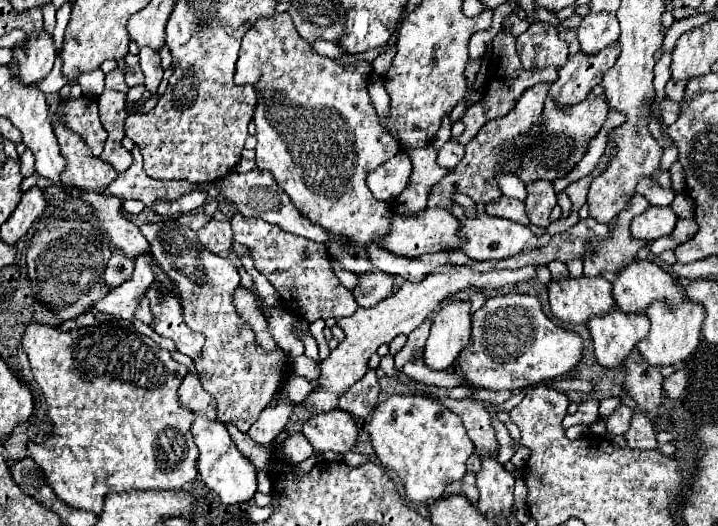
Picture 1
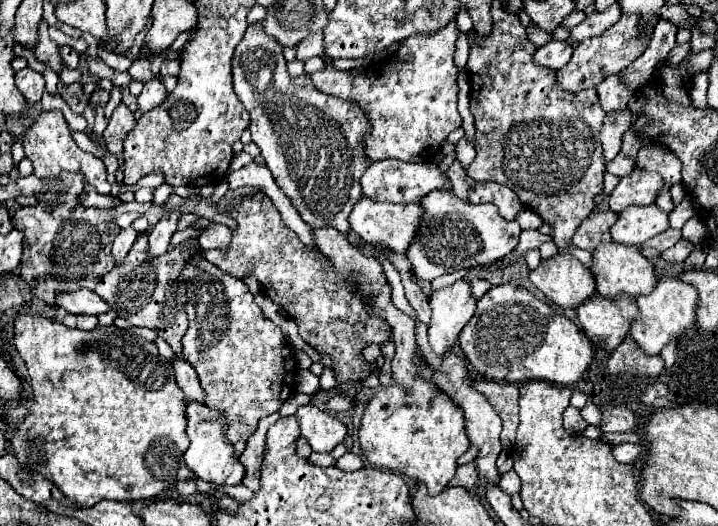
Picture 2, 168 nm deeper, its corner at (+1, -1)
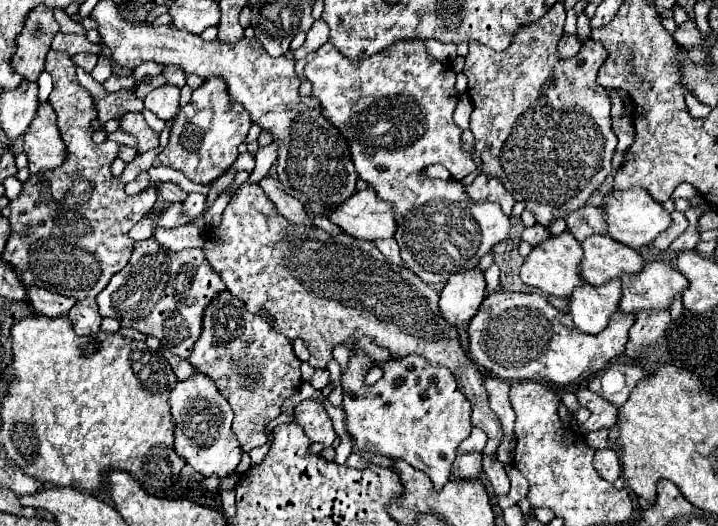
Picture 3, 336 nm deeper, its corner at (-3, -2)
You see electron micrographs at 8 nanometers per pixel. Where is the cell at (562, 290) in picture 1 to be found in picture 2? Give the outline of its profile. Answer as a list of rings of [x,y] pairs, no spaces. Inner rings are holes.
[[[558,253],[530,271],[528,279],[560,309],[576,309],[596,293],[594,277],[574,255]]]

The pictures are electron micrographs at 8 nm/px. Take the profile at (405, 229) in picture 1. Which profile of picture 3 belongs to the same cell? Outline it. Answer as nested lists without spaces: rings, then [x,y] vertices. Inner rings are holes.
[[[370,188],[358,190],[350,200],[346,200],[346,204],[340,204],[338,210],[328,212],[326,216],[346,234],[360,240],[394,238],[398,226],[394,204],[378,200],[376,192]]]

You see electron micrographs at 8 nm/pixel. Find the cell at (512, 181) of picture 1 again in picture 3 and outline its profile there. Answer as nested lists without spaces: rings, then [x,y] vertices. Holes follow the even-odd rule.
[[[467,92],[458,95],[458,100],[453,119],[462,130],[467,130],[470,126],[469,118],[473,111],[472,102]]]

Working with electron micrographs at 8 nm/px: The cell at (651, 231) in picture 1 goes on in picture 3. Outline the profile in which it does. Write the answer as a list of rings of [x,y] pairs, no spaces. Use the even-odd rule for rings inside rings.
[[[640,186],[630,188],[630,190],[622,190],[622,192],[612,190],[612,194],[606,198],[604,208],[606,208],[606,222],[608,222],[610,238],[614,238],[630,248],[642,248],[646,244],[652,244],[672,224],[672,218],[662,208],[662,204],[652,200],[650,194]]]

